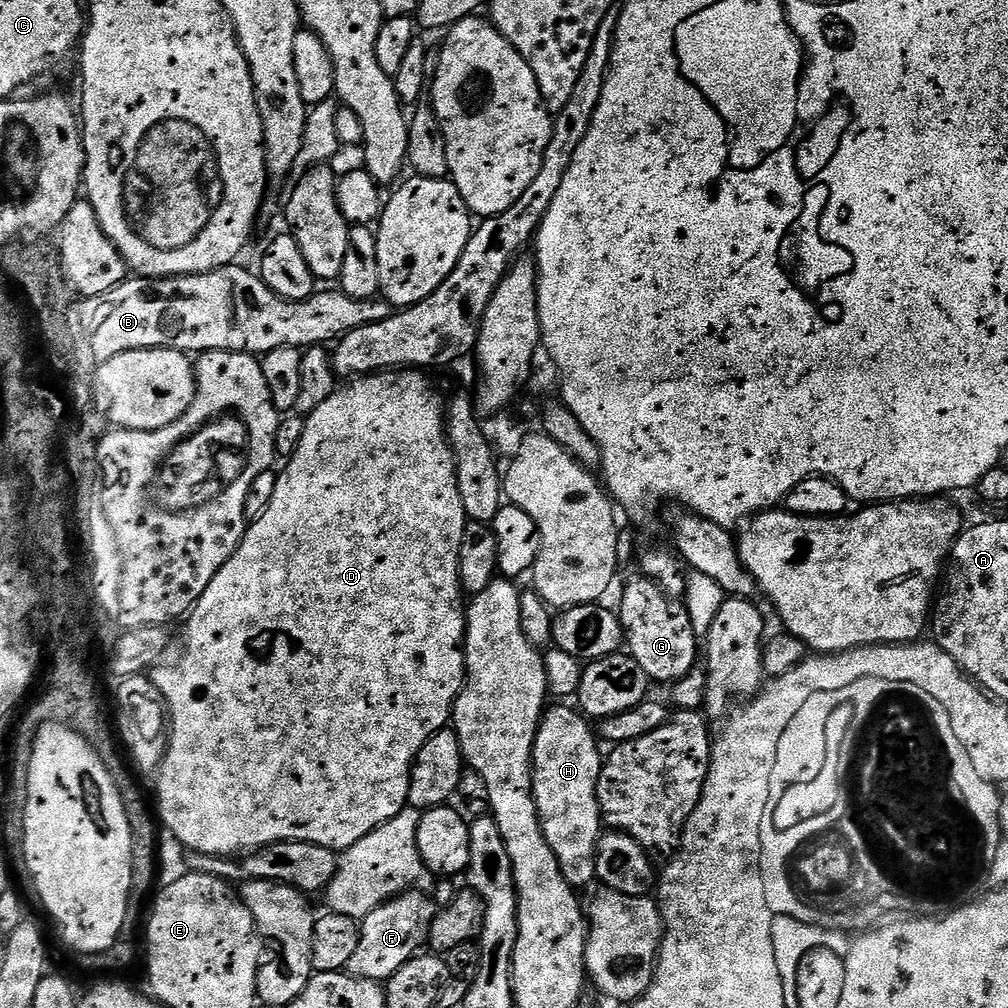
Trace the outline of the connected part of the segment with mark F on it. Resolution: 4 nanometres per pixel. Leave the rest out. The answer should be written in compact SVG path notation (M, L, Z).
M416 891L403 892L364 917L360 924L358 946L346 969L348 975L386 982L407 960L411 960L425 947L432 919L438 909L431 895L423 896Z

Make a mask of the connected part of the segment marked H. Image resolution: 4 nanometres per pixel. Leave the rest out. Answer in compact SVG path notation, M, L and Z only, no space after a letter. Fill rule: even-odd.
M549 707L540 719L532 751L532 797L542 834L546 834L550 850L554 850L554 858L558 858L566 882L583 890L596 880L596 848L602 835L602 813L598 802L602 752L600 756L600 748L596 745L598 736L591 728L593 725L575 707L572 708Z

